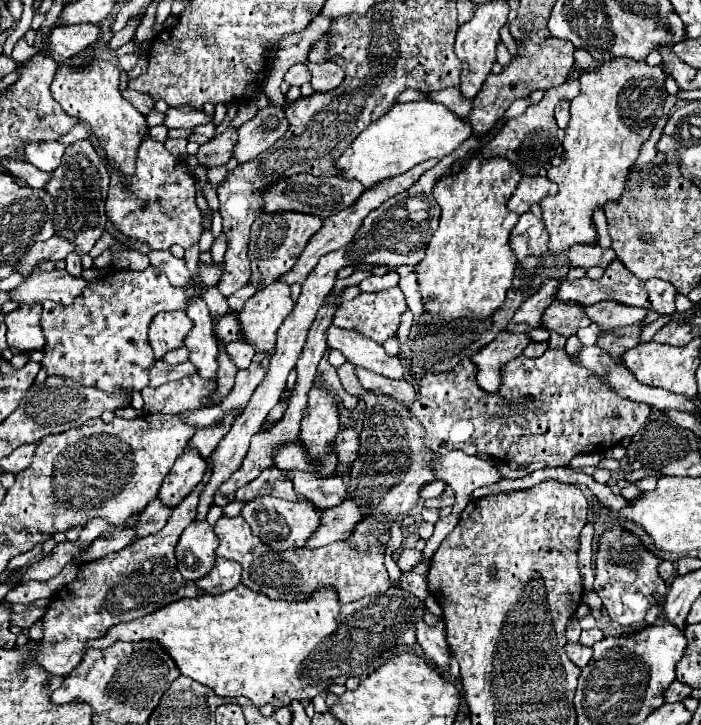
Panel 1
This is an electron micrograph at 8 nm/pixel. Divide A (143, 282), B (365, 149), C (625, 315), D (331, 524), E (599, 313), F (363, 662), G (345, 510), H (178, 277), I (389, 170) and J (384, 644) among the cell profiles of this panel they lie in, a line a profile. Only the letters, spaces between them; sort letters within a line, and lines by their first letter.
A
B I
C E
D G
F J
H

